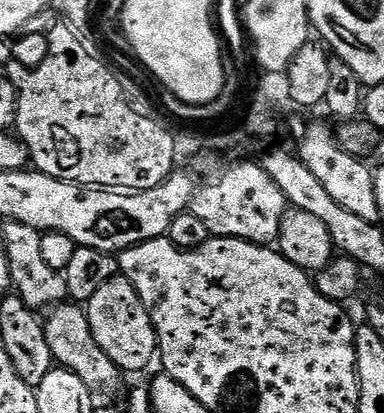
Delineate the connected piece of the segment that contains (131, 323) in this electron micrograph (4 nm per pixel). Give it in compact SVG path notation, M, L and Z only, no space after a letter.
M116 276L106 287L101 287L86 302L90 331L94 331L94 339L98 339L98 347L110 355L110 359L125 374L136 373L147 367L158 357L156 332L148 314L148 308L142 303L138 291L123 276Z

